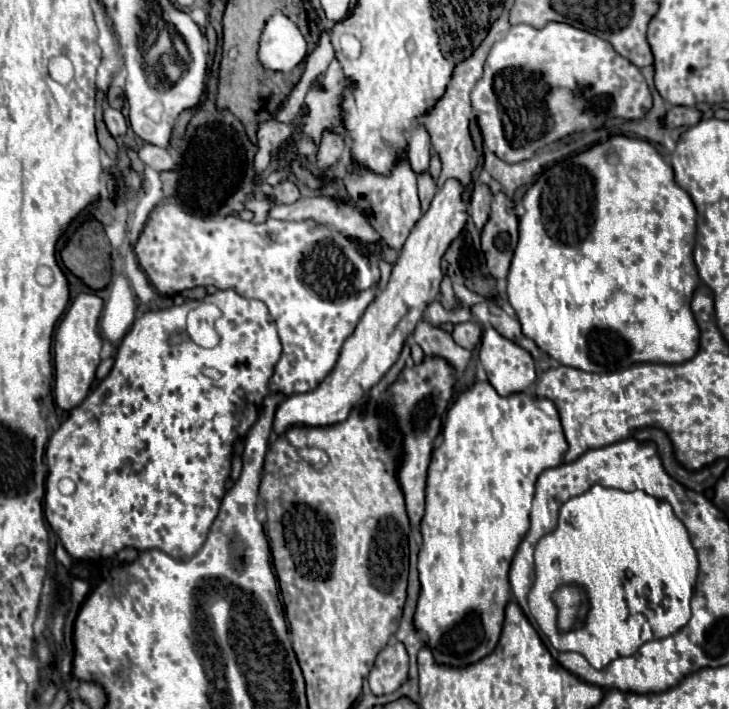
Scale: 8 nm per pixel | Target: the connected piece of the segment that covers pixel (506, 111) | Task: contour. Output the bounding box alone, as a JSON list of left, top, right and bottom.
[471,22,651,162]

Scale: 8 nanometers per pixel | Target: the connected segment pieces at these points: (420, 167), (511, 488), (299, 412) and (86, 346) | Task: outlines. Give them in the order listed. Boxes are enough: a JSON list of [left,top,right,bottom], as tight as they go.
[[409,126,431,176],[415,380,567,668],[273,178,467,434],[55,294,103,410]]

